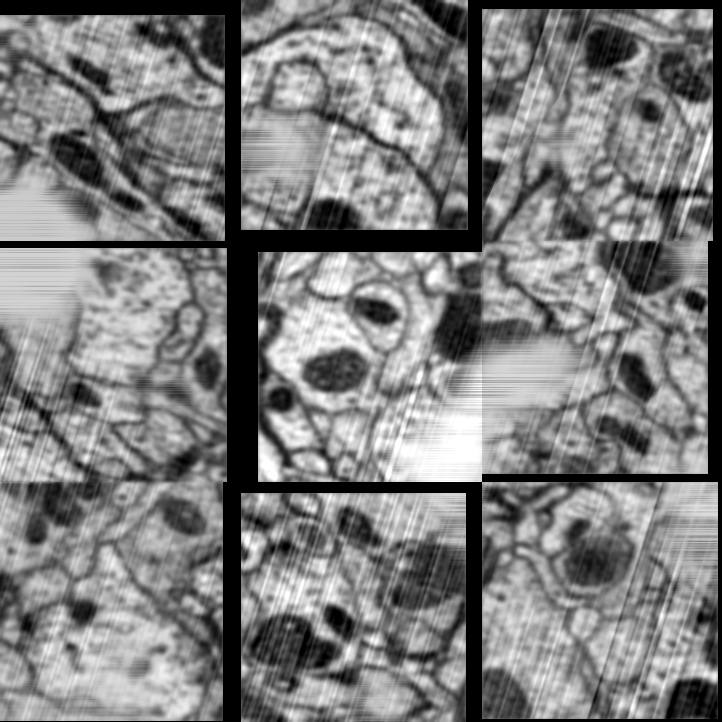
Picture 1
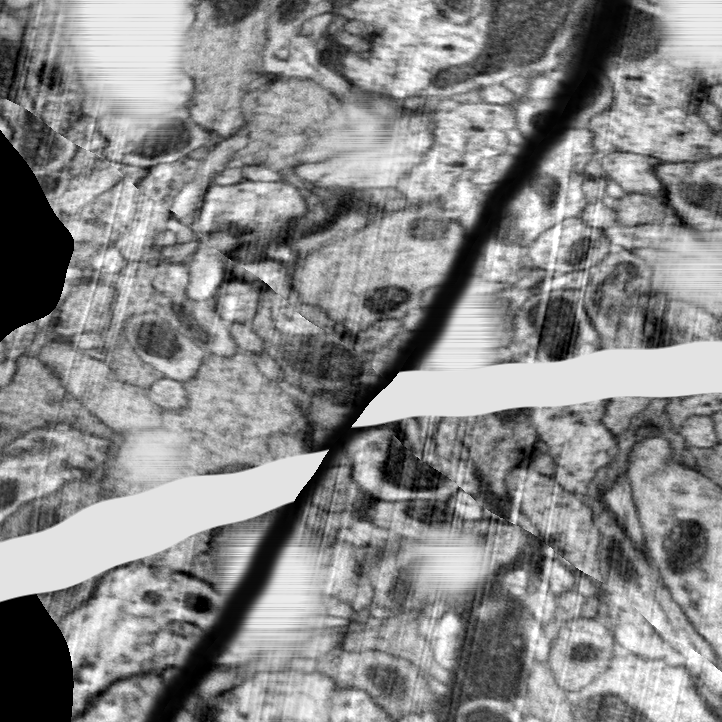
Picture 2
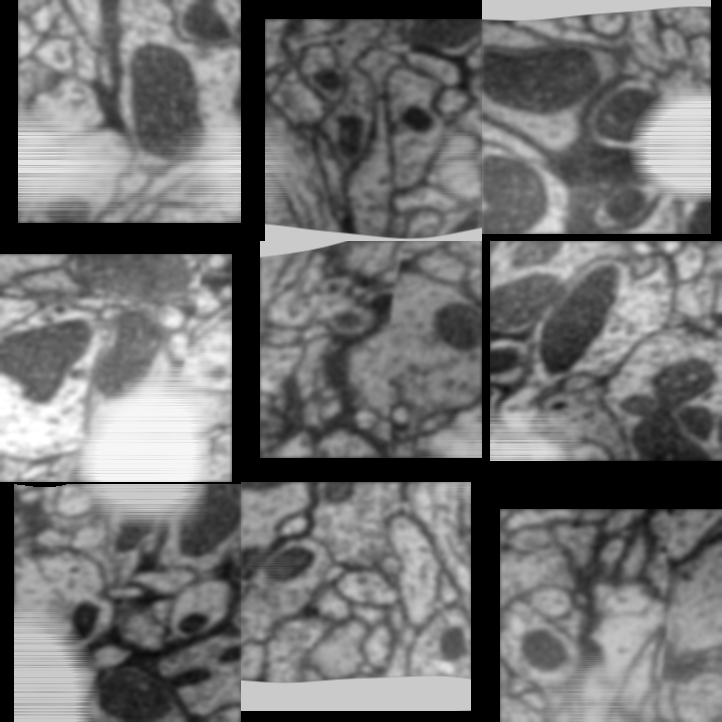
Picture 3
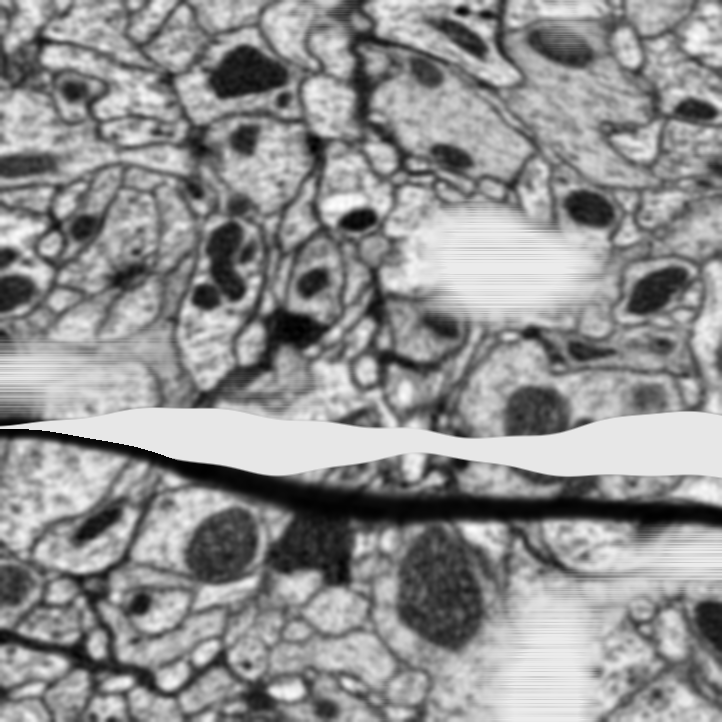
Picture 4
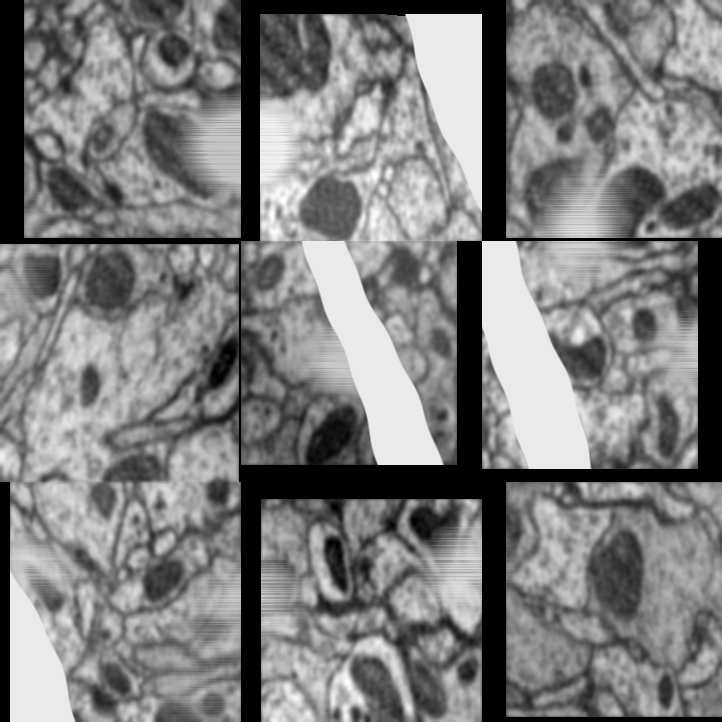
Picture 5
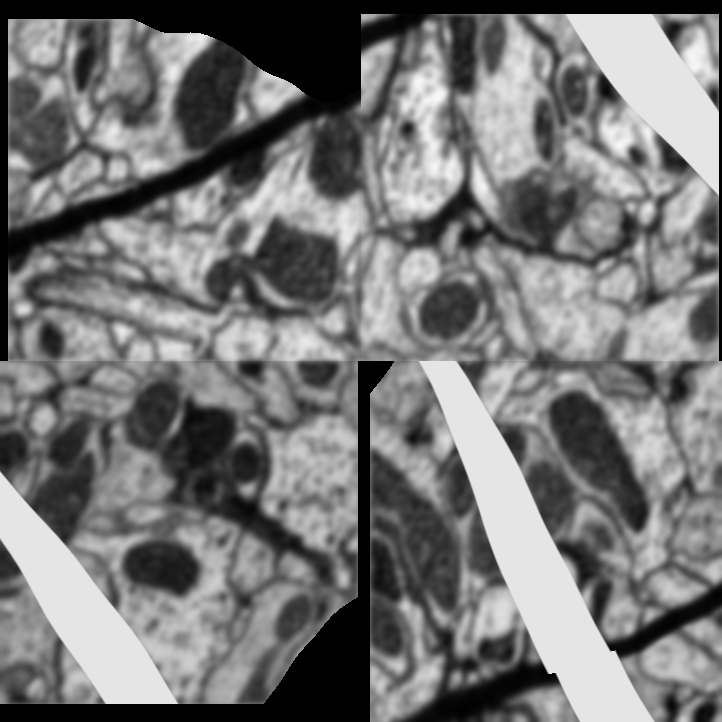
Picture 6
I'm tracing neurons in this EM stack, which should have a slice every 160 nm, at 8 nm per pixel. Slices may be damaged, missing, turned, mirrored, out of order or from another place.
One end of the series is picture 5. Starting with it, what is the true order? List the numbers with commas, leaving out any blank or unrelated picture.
5, 4, 2, 1, 6, 3

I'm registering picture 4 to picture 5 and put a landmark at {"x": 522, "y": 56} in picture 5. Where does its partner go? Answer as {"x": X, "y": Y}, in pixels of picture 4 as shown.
{"x": 509, "y": 369}

